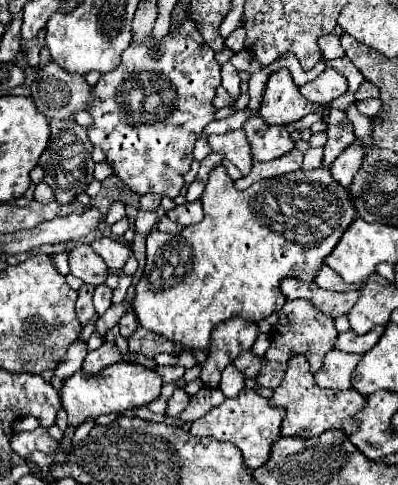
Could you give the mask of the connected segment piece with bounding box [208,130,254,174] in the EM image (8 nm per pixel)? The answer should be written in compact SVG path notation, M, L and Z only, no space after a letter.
M242 130L226 132L220 136L208 136L208 142L214 152L224 154L224 158L238 166L244 174L250 172L254 160L250 156L250 142L246 140L246 134Z

